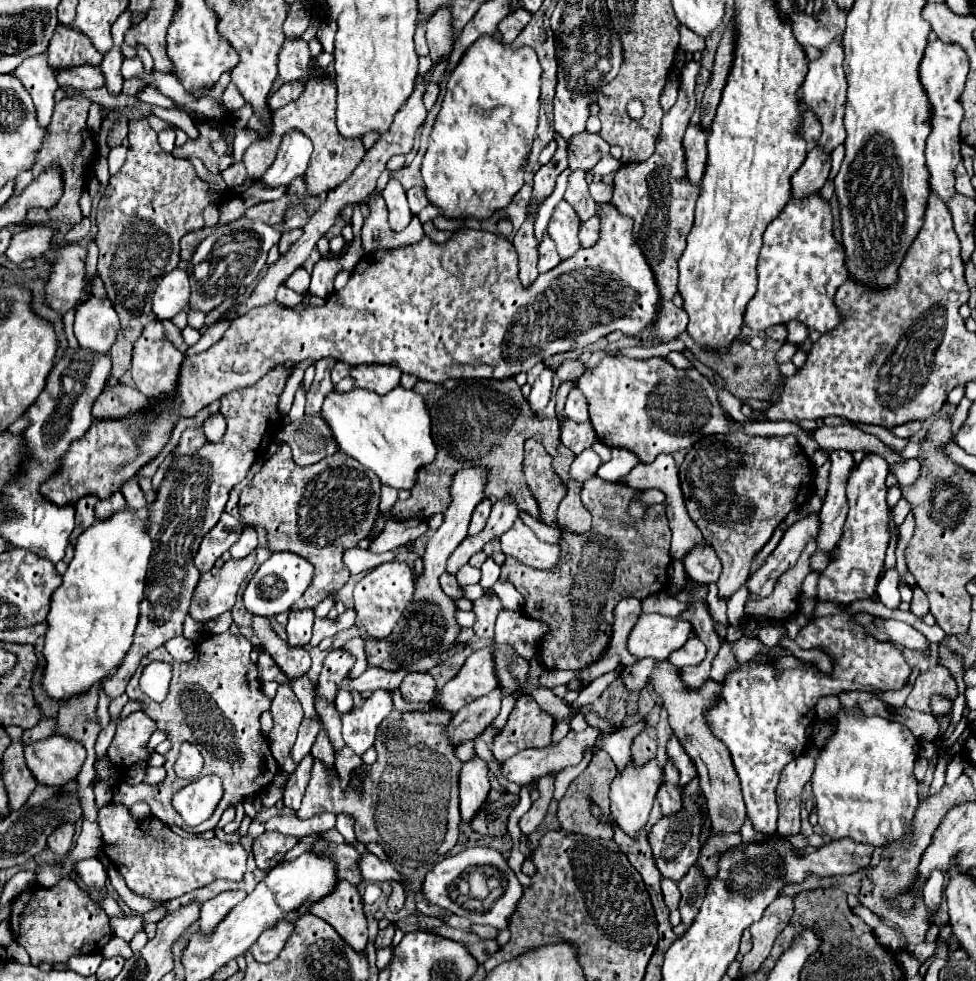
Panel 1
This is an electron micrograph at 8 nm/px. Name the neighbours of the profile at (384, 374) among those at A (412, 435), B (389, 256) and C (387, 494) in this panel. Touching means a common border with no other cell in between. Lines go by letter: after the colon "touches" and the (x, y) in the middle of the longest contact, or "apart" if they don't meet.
A: touches (376, 391)
B: touches (382, 364)
C: apart

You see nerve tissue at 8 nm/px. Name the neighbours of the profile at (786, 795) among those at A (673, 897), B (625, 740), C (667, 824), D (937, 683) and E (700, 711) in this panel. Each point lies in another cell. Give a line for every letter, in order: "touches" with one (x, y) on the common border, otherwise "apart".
A: apart
B: apart
C: apart
D: apart
E: apart

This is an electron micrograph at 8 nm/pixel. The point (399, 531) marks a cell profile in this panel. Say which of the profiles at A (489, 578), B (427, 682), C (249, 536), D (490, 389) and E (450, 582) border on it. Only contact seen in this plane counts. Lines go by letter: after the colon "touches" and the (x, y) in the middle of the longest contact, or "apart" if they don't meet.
A: apart
B: apart
C: apart
D: touches (397, 521)
E: apart

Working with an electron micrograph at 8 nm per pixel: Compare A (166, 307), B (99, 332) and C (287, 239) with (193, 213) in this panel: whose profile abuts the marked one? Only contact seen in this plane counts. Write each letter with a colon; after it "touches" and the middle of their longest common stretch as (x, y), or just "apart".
A: touches (154, 291)
B: touches (118, 318)
C: apart

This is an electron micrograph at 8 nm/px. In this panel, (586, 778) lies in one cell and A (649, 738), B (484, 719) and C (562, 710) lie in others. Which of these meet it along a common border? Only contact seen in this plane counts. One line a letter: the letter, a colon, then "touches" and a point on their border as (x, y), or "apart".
A: apart
B: apart
C: apart

